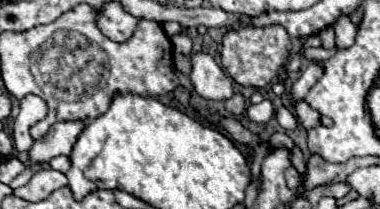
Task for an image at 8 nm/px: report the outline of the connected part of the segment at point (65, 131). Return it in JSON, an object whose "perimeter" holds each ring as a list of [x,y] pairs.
{"perimeter":[[[81,121],[55,123],[49,129],[49,133],[39,141],[35,141],[35,145],[27,151],[27,165],[49,163],[57,155],[69,155],[81,129],[83,129]]]}

